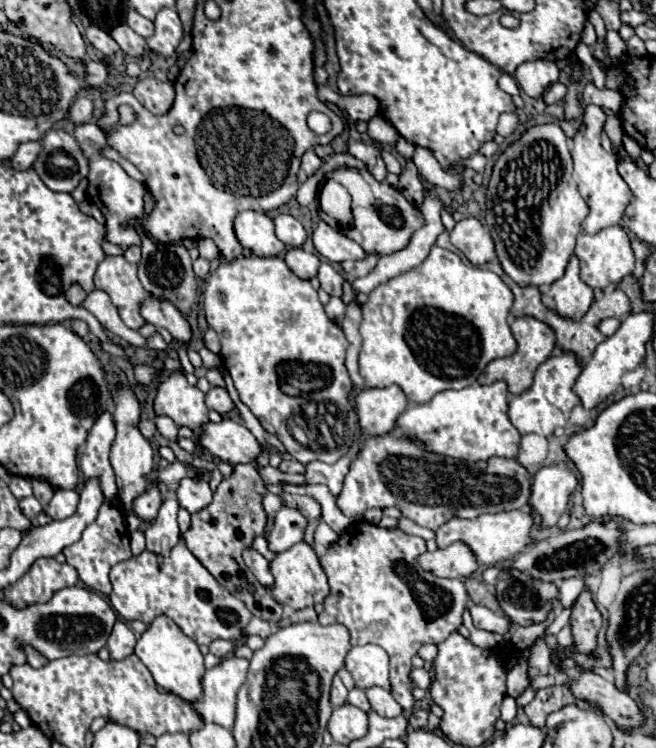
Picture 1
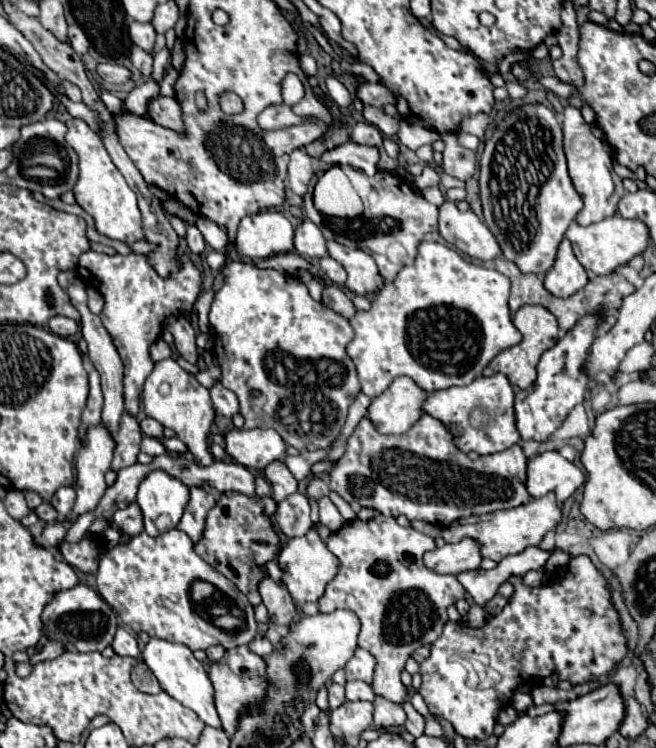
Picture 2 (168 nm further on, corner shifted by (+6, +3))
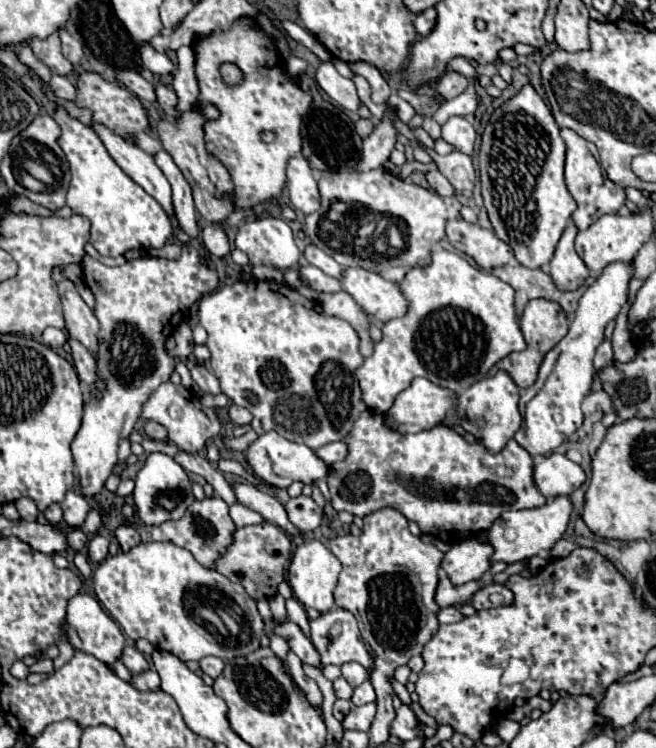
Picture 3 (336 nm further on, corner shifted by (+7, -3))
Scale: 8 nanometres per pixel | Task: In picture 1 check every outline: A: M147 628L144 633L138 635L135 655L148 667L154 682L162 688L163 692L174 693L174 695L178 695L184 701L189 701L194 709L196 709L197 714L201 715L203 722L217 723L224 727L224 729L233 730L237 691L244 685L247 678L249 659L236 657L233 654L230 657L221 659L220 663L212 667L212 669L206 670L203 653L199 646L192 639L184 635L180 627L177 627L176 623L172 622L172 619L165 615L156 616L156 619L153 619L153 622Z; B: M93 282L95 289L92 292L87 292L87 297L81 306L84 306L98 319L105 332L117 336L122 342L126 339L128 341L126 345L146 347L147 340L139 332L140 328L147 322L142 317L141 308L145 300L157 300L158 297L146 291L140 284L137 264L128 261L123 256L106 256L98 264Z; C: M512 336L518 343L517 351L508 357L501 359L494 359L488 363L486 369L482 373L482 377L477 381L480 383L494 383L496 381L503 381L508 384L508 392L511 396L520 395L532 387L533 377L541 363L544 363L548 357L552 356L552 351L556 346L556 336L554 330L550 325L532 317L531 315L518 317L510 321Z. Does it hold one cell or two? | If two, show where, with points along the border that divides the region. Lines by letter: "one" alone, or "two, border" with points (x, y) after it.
A: two, border (207, 670), (200, 679), (202, 695), (191, 704)
B: two, border (95, 288), (103, 290), (114, 305), (121, 320), (130, 328), (138, 331)
C: one

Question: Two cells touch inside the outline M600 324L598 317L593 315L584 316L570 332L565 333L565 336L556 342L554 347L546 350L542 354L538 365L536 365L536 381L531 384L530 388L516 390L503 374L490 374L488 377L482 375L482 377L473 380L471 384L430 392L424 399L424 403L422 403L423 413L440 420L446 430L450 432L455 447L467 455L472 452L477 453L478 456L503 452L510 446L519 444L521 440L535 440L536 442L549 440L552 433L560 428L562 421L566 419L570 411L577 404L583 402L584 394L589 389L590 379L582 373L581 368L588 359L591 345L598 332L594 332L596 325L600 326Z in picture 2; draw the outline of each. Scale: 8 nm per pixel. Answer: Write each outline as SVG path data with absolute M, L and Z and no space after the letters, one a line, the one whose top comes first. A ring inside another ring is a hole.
M589 315L580 319L580 322L565 333L556 345L542 354L537 369L536 381L530 388L517 389L514 398L515 427L521 436L521 440L535 440L545 442L552 433L560 428L562 421L570 414L577 404L583 402L585 393L589 389L589 380L581 368L588 359L591 345L596 334L596 325L600 326L598 317Z
M490 374L488 377L482 375L471 384L430 392L422 403L422 410L444 424L455 447L464 454L495 454L521 442L521 436L515 427L515 391L515 387L503 374Z

